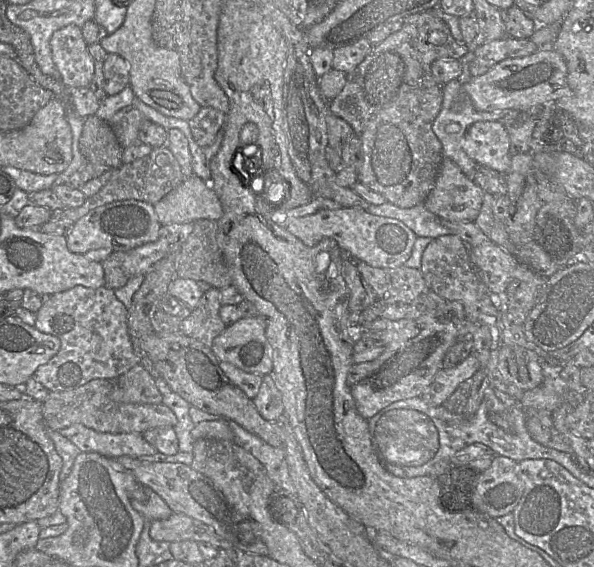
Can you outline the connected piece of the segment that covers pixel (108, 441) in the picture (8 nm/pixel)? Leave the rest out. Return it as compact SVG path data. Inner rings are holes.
M73 424L58 432L75 444L81 452L97 452L111 459L121 456L137 458L158 452L144 439L142 433L138 432L103 433L82 424Z

